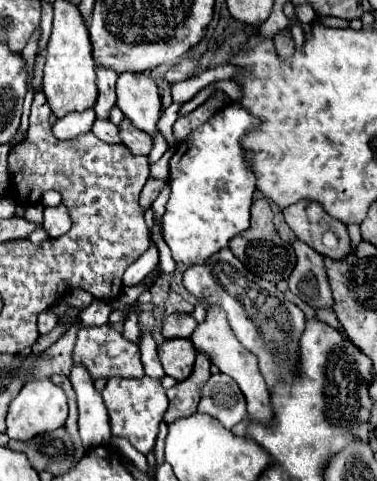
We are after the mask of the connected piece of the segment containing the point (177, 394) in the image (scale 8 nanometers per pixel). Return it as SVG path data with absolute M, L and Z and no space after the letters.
M197 353L197 361L195 361L195 369L193 369L191 377L187 377L185 381L177 383L175 387L171 387L167 391L169 409L161 421L161 429L159 429L157 443L155 443L157 465L163 463L163 447L165 447L165 435L167 435L169 423L173 423L179 417L189 417L197 411L201 389L207 383L207 379L211 377L209 369L211 369L211 359L207 357L207 353Z

